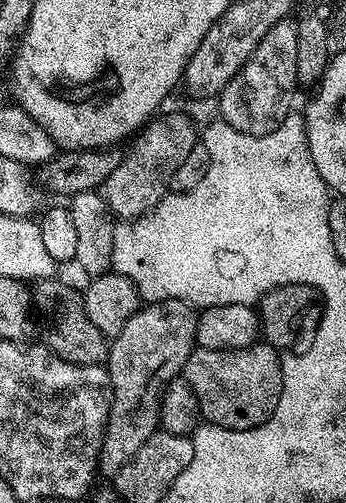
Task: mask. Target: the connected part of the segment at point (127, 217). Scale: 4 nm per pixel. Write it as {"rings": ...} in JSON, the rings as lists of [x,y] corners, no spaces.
{"rings":[[[173,112],[156,122],[146,125],[140,131],[132,143],[134,146],[130,154],[121,160],[119,167],[111,172],[101,187],[102,198],[108,204],[110,213],[120,221],[134,221],[152,211],[169,192],[175,169],[183,164],[191,149],[198,145],[199,132],[196,132],[185,115]]]}

